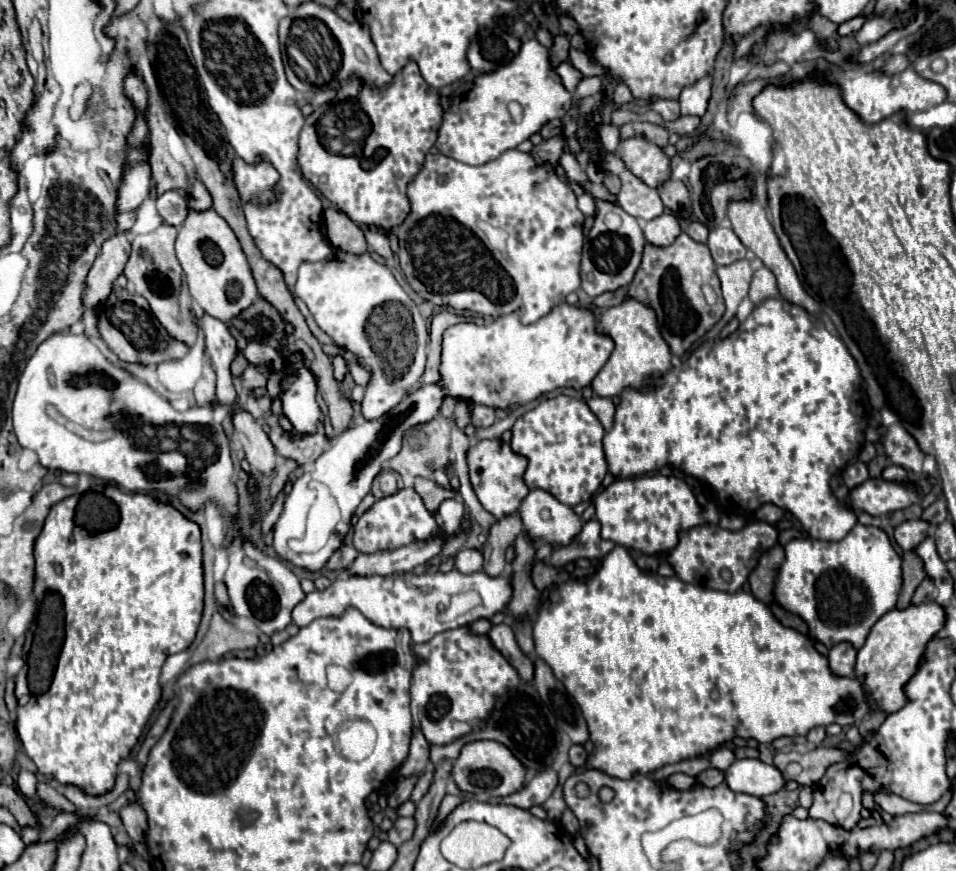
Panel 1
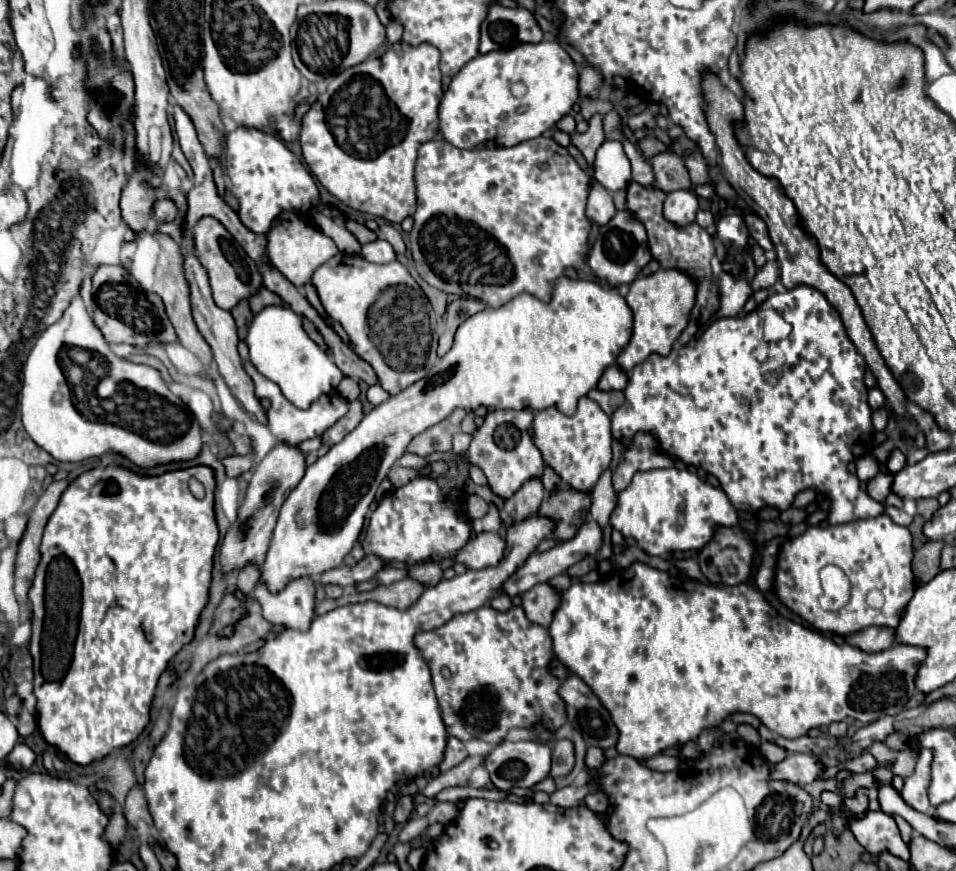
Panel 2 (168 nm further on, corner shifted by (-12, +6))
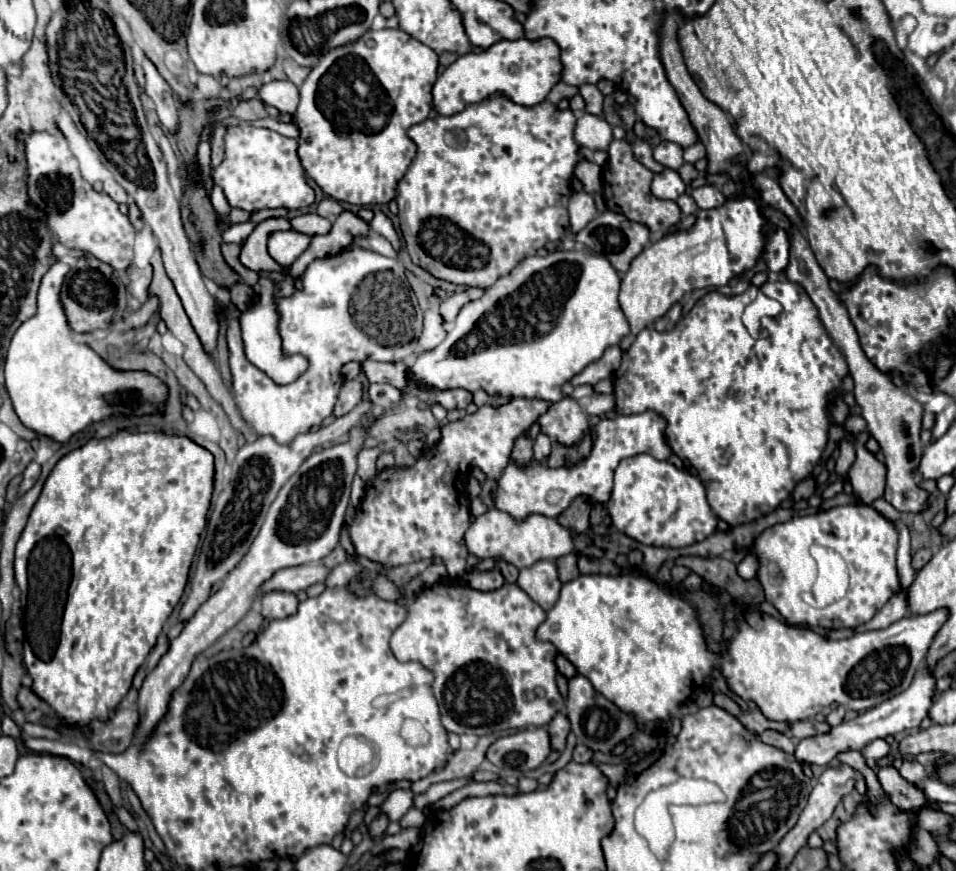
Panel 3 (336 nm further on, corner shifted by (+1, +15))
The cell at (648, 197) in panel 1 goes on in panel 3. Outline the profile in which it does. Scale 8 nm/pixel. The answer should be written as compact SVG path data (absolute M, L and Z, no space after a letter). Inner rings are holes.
M583 85L579 93L581 93L583 99L587 101L587 107L585 107L587 113L603 115L603 111L601 111L601 105L603 105L603 93L597 89L597 85Z

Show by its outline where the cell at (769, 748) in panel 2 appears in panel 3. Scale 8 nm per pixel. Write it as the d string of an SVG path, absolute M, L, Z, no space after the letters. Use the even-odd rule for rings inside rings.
M767 729L767 731L761 733L759 737L761 737L765 743L769 743L769 745L773 745L773 747L779 747L779 749L783 749L783 751L787 751L787 753L793 753L793 751L795 751L793 739L787 737L785 733L777 733L777 731Z

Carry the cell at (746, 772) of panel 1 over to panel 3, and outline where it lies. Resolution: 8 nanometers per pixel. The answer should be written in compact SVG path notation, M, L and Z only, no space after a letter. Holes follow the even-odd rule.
M921 665L921 669L917 671L913 683L909 685L909 689L905 689L903 693L899 693L897 697L891 697L889 701L857 715L855 719L851 721L843 721L841 725L837 727L831 727L829 733L823 733L823 735L813 735L813 737L807 737L807 739L801 739L797 743L797 749L795 749L795 757L799 761L807 761L807 763L817 763L817 765L827 765L831 759L835 759L839 753L843 751L859 751L863 749L867 743L871 743L873 739L879 739L879 737L887 737L887 735L895 735L895 733L901 733L905 729L913 729L913 727L919 727L919 723L927 717L929 713L929 707L933 705L933 697L937 693L937 687L935 687L935 677L933 677L933 667L927 667L927 665Z

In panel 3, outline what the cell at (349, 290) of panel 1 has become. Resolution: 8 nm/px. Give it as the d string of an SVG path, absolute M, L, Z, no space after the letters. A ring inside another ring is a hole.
M349 247L333 257L323 257L313 261L303 277L301 277L301 289L295 289L289 297L277 297L277 313L279 323L277 331L281 333L283 349L287 355L301 353L309 367L297 381L289 385L277 385L269 375L261 373L251 361L247 361L241 341L241 327L239 317L241 311L231 305L225 309L225 321L227 321L227 347L229 347L229 367L231 367L231 393L235 397L237 409L241 417L255 429L257 435L271 435L277 443L289 443L295 435L307 433L311 427L321 425L331 413L333 405L337 403L340 386L343 382L341 368L351 361L405 361L412 365L417 358L417 339L421 331L421 321L417 321L417 313L411 301L411 287L405 277L405 269L399 259L385 257L381 253L363 249L363 247ZM331 301L333 307L327 309L327 315L323 315L323 303Z

